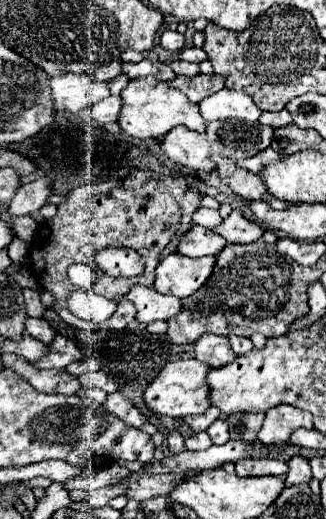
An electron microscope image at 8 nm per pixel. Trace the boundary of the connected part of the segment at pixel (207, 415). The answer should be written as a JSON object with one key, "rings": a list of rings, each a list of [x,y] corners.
{"rings":[[[209,407],[205,413],[185,417],[183,421],[185,421],[185,425],[189,425],[189,427],[197,433],[197,431],[205,431],[205,429],[207,429],[215,419],[219,419],[219,417],[221,417],[221,413],[219,413],[215,407]]]}

